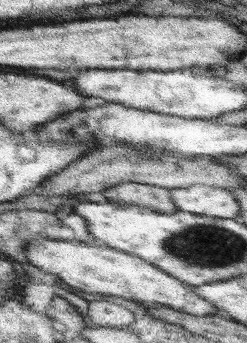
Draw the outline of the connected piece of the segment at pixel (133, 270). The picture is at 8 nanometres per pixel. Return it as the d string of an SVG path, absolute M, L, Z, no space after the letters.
M46 240L42 246L32 246L27 251L29 264L43 273L52 273L74 288L84 292L100 292L114 294L128 300L138 300L138 303L154 306L170 306L176 311L184 311L194 316L219 314L219 309L209 300L205 300L191 290L191 285L180 281L178 277L167 274L161 268L139 258L116 250L114 248L86 242L70 242L70 240Z

